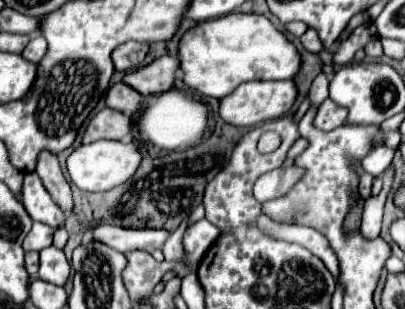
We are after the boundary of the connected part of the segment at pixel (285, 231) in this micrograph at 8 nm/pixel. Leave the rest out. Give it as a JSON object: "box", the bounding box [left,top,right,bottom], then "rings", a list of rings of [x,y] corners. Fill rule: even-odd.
{"box":[256,216,338,276],"rings":[[[260,216],[256,226],[264,232],[264,234],[270,234],[272,238],[284,238],[288,242],[296,242],[300,246],[306,246],[314,256],[318,256],[326,268],[338,276],[338,262],[336,262],[336,256],[332,254],[332,248],[328,246],[328,240],[312,230],[312,228],[306,228],[306,226],[282,226],[282,224],[276,224],[274,220],[270,220],[268,216]]]}

